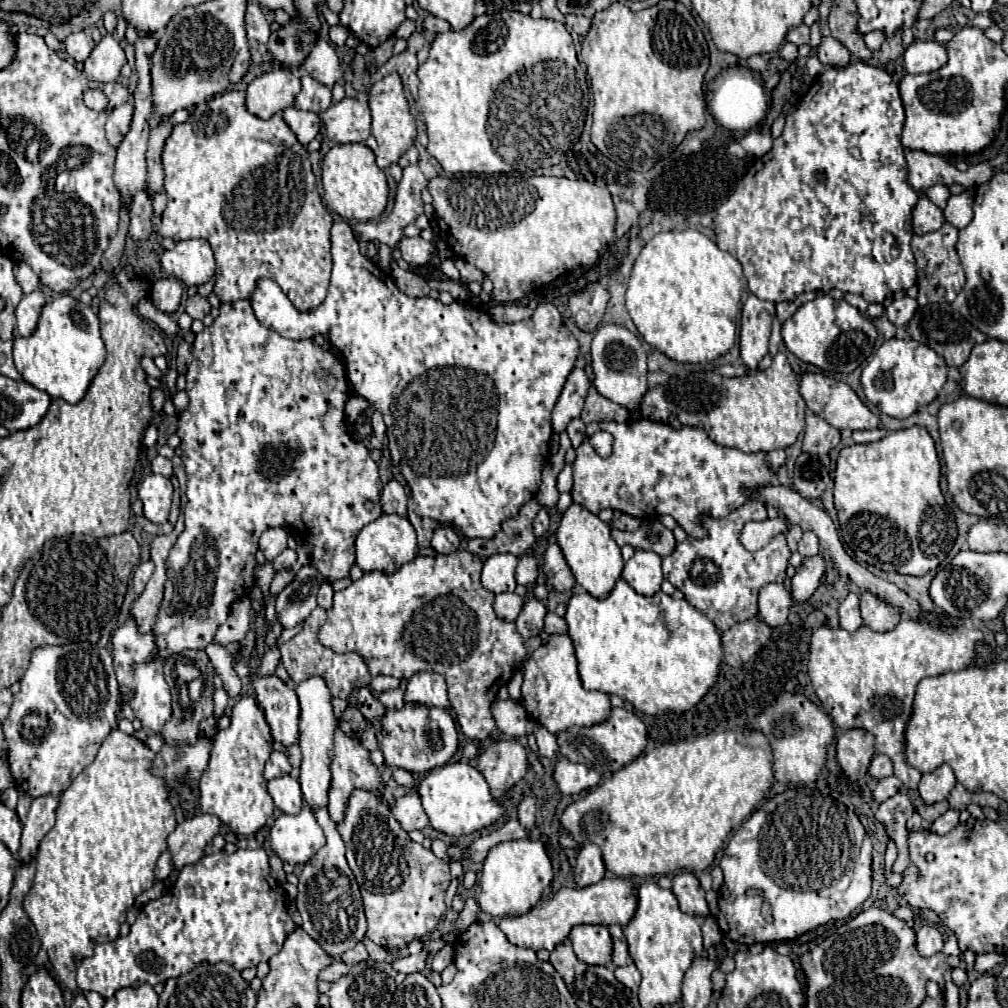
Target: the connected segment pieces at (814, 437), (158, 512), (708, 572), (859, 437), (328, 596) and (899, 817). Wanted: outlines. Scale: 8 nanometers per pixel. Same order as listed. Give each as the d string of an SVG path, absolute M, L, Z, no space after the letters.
M807 410L807 426L805 426L805 436L803 436L803 452L809 454L829 454L831 448L839 444L839 430L829 426L823 418Z
M159 474L147 476L139 486L139 498L143 502L145 518L149 518L153 524L167 522L173 498L173 484L169 478Z
M747 500L725 518L700 517L701 521L707 521L707 538L685 538L681 544L677 544L675 552L663 558L663 576L675 588L679 588L685 594L685 600L703 612L719 632L725 632L727 628L757 614L757 594L761 586L769 582L785 582L785 568L789 564L791 552L783 534L775 536L757 552L745 550L739 542L739 534L747 522L767 518L765 504L761 500Z
M875 428L875 430L861 430L861 432L853 432L853 440L859 444L865 442L875 442L887 436L887 428Z
M323 580L321 590L317 594L317 604L323 606L323 608L327 608L327 610L333 606L333 588L331 588L331 582Z
M905 790L897 792L893 798L885 800L879 810L875 812L875 818L883 824L887 836L897 844L899 848L899 856L893 864L893 870L895 872L903 872L905 868L911 866L911 862L907 860L907 828L905 828L905 822L913 816L915 808L911 804L911 798L907 796Z

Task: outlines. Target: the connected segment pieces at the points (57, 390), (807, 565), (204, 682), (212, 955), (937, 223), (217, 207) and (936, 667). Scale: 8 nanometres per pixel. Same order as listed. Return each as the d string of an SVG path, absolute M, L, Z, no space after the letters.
M69 294L47 302L41 312L37 330L29 338L17 336L13 346L15 366L23 380L39 390L49 392L51 398L63 398L69 404L77 404L85 396L107 354L101 340L97 314Z
M817 554L817 556L811 556L811 558L805 558L801 562L801 566L797 566L797 572L795 576L791 578L791 598L797 602L797 604L803 604L811 598L811 594L815 592L815 588L819 586L819 580L825 572L825 562L823 558Z
M187 650L165 660L165 680L173 694L173 716L161 732L167 744L193 744L199 736L199 722L213 716L213 664L203 650Z
M265 848L255 850L237 850L233 854L217 852L207 854L195 864L187 864L181 872L170 892L161 898L151 900L137 916L131 932L127 936L119 936L107 944L95 946L95 954L85 958L77 966L77 986L87 992L99 992L103 998L111 998L119 988L125 986L141 986L141 984L159 984L169 978L177 978L181 974L191 972L191 968L201 962L217 964L227 962L235 970L255 968L259 962L269 962L275 956L287 934L295 928L295 922L287 914L285 900L281 900L281 886L269 876L269 862Z
M919 196L917 206L911 212L913 218L913 232L915 234L929 234L935 232L943 226L945 218L943 218L943 210L937 208L927 196Z
M231 90L207 100L207 106L195 108L191 116L195 116L195 122L189 118L183 124L175 124L163 146L161 160L165 170L167 208L159 234L175 242L187 238L205 238L211 242L217 260L213 292L221 302L249 298L257 280L271 278L281 286L295 308L317 308L325 300L329 286L329 230L333 218L317 192L307 150L299 144L281 116L261 120L249 114L245 108L245 92L241 90Z
M911 618L901 620L895 630L889 630L883 634L879 634L867 626L861 626L855 632L847 632L843 628L821 626L813 632L813 638L811 638L807 674L811 678L811 684L813 684L817 698L821 700L823 710L833 716L835 724L841 730L863 728L869 734L873 734L875 736L875 750L893 760L895 776L901 778L903 786L909 792L915 792L919 778L921 778L921 772L907 766L907 762L905 762L903 732L905 732L907 720L911 716L911 704L913 704L917 682L925 676L939 676L943 672L957 672L957 670L967 668L973 662L975 646L981 640L983 640L983 632L975 630L975 628L951 626L951 628L937 630L929 622L919 622L919 620L911 620Z

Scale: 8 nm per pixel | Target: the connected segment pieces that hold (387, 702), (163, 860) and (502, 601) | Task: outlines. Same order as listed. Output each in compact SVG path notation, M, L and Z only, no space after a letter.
M403 686L395 688L395 690L385 690L379 694L379 702L385 706L385 708L401 708L405 704L403 700Z
M165 850L159 860L157 860L157 868L155 868L155 876L157 880L165 880L169 874L173 872L173 860L171 860L171 852Z
M503 592L503 594L497 594L495 596L495 614L501 618L501 620L507 620L507 622L515 622L519 612L523 610L523 604L525 604L525 598L515 594L515 592Z

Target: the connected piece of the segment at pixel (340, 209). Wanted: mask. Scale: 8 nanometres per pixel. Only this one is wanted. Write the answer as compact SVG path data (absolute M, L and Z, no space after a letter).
M335 144L325 154L321 171L323 200L327 208L337 212L343 220L373 220L383 214L389 186L385 172L375 164L375 154L367 144Z

